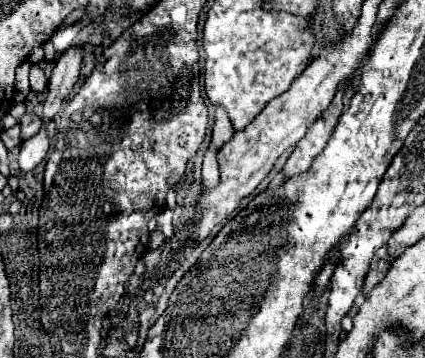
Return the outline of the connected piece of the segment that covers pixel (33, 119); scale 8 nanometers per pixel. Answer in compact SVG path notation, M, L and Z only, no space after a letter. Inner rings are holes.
M24 113L20 117L20 127L22 127L22 139L34 137L38 133L38 129L42 127L42 119L36 113Z

